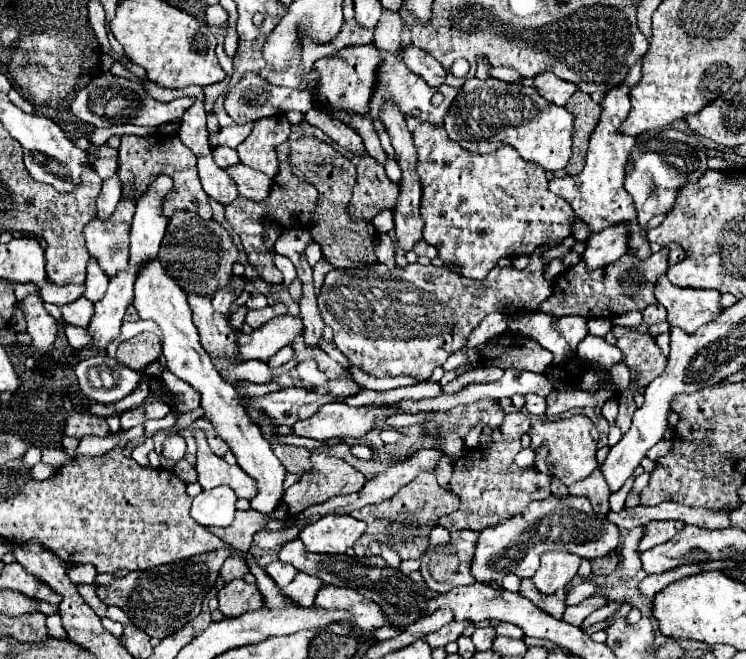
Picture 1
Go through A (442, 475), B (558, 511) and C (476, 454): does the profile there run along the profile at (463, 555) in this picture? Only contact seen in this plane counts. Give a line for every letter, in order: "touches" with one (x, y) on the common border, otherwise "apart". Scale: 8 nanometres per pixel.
A: apart
B: touches (473, 557)
C: touches (465, 529)

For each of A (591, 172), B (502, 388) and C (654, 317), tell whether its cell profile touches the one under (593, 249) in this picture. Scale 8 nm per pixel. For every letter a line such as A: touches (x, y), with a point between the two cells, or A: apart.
A: touches (616, 224)
B: apart
C: apart

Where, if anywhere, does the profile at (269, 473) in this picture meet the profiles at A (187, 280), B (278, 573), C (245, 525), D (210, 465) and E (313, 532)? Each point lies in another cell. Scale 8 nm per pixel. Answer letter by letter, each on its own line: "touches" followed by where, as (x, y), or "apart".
A: touches (170, 276)
B: apart
C: touches (265, 512)
D: touches (250, 477)
E: apart

